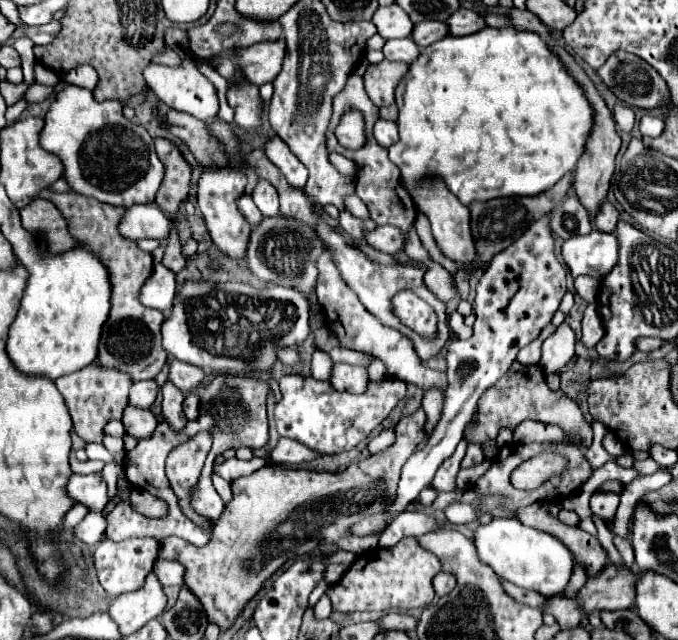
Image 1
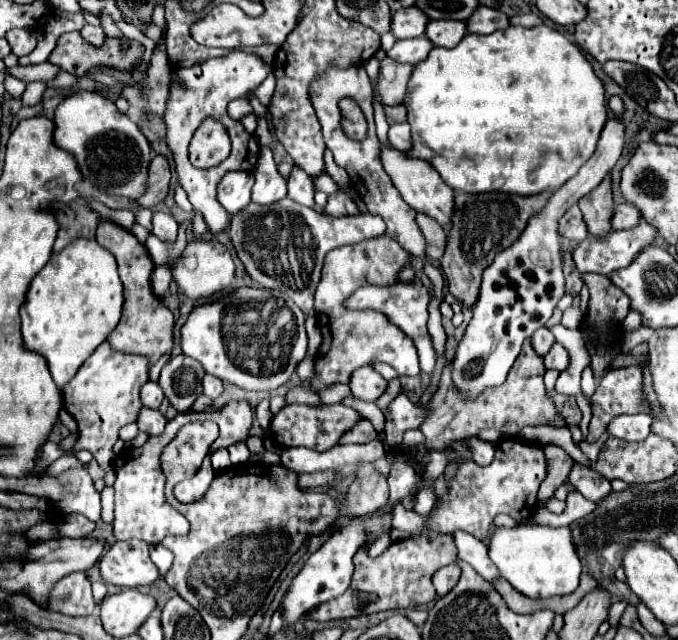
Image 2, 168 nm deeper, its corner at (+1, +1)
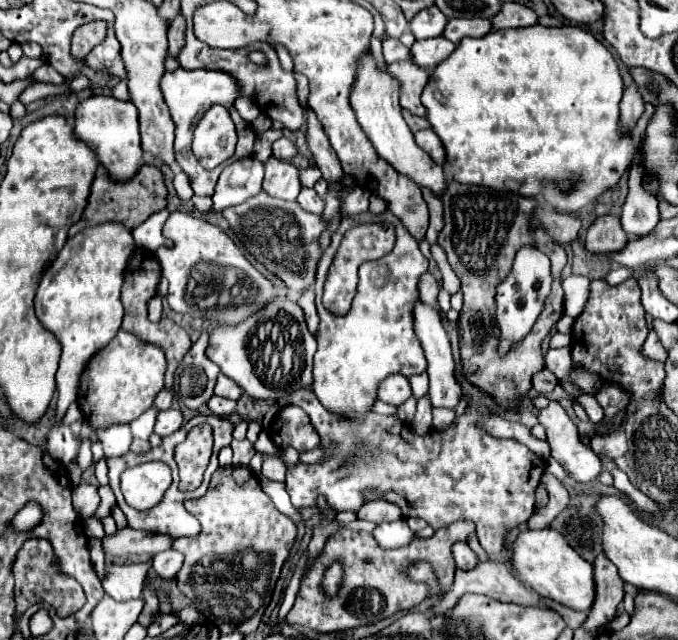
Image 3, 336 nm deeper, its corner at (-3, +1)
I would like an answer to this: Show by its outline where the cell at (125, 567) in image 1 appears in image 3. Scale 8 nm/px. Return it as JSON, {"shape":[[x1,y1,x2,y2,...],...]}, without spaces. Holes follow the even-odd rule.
{"shape":[[167,549,167,551,157,553,157,555,153,557,153,569,155,569,155,573,161,575,163,579,173,579,173,577,179,573,181,565,183,565,183,557,181,557,181,553,175,551,175,549]]}

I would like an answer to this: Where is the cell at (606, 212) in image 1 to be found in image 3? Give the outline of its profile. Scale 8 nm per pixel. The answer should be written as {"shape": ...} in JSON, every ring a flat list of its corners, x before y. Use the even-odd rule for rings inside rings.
{"shape":[[637,151,632,170,630,170,629,181,627,181,629,193,623,205,623,213,621,213,621,223,629,237,647,235,659,223,659,209,657,209,659,201,642,187,644,175,643,159,640,151]]}

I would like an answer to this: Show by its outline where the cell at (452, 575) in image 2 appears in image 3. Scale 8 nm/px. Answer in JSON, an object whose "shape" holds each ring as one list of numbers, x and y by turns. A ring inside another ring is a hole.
{"shape":[[455,543,453,545,453,555,455,555,455,561,457,561,457,567,459,569,473,569,473,565,477,565,479,563,479,559,477,559,477,555,469,549,469,545,467,543]]}

